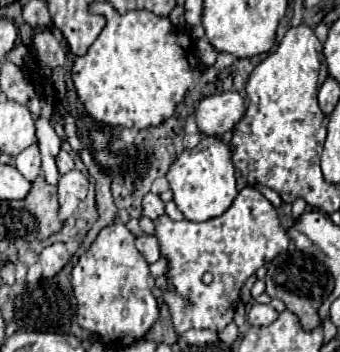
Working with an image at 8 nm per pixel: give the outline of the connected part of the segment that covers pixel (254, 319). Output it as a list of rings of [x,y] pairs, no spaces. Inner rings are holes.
[[[253,304],[249,310],[249,322],[253,326],[269,326],[277,318],[277,312],[265,304]]]

